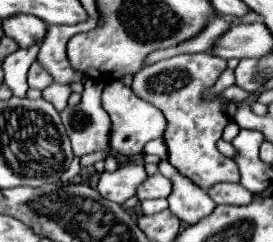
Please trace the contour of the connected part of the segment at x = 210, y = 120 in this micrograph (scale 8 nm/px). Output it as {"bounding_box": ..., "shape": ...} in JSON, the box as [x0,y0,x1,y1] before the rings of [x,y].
{"bounding_box":[132,53,240,189],"shape":[[[208,53],[196,55],[176,55],[172,59],[158,61],[140,69],[134,75],[132,91],[156,105],[166,115],[166,131],[164,143],[168,147],[168,161],[192,183],[202,189],[212,187],[214,183],[230,181],[238,183],[240,173],[232,159],[220,155],[216,141],[222,137],[224,127],[230,123],[230,117],[222,111],[224,97],[218,95],[216,99],[206,99],[204,93],[216,83],[220,73],[226,69],[226,61],[220,57],[212,57]]]}

